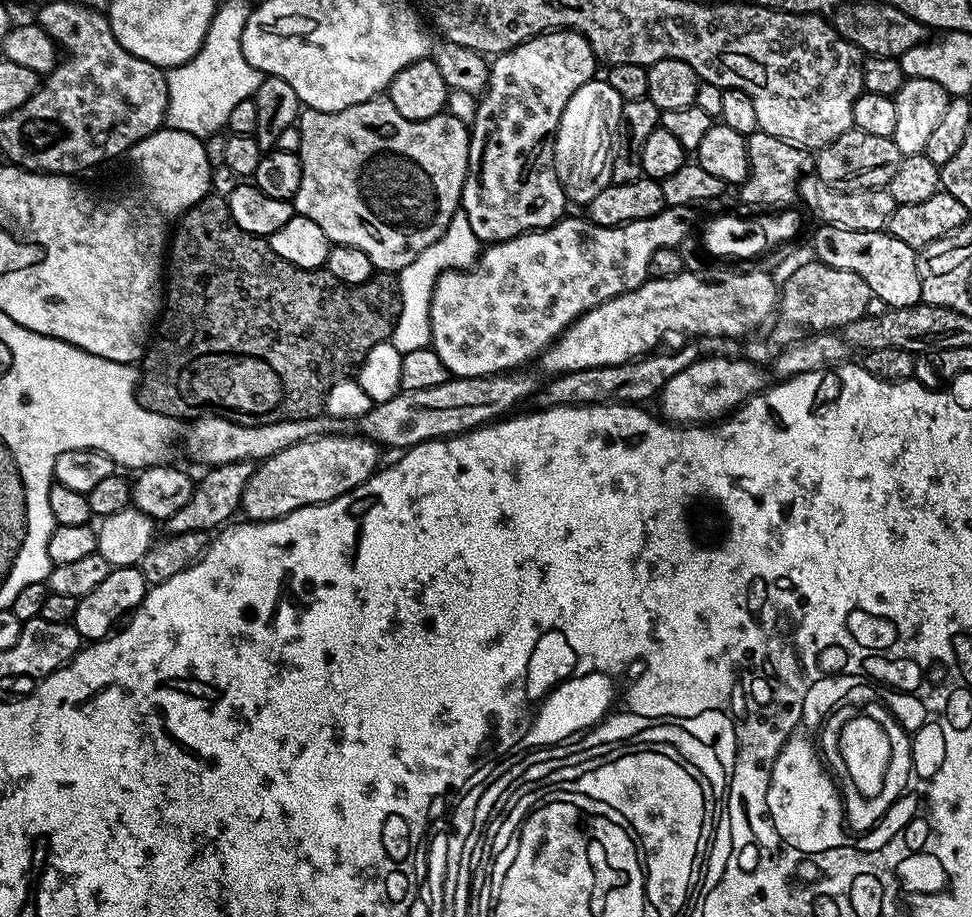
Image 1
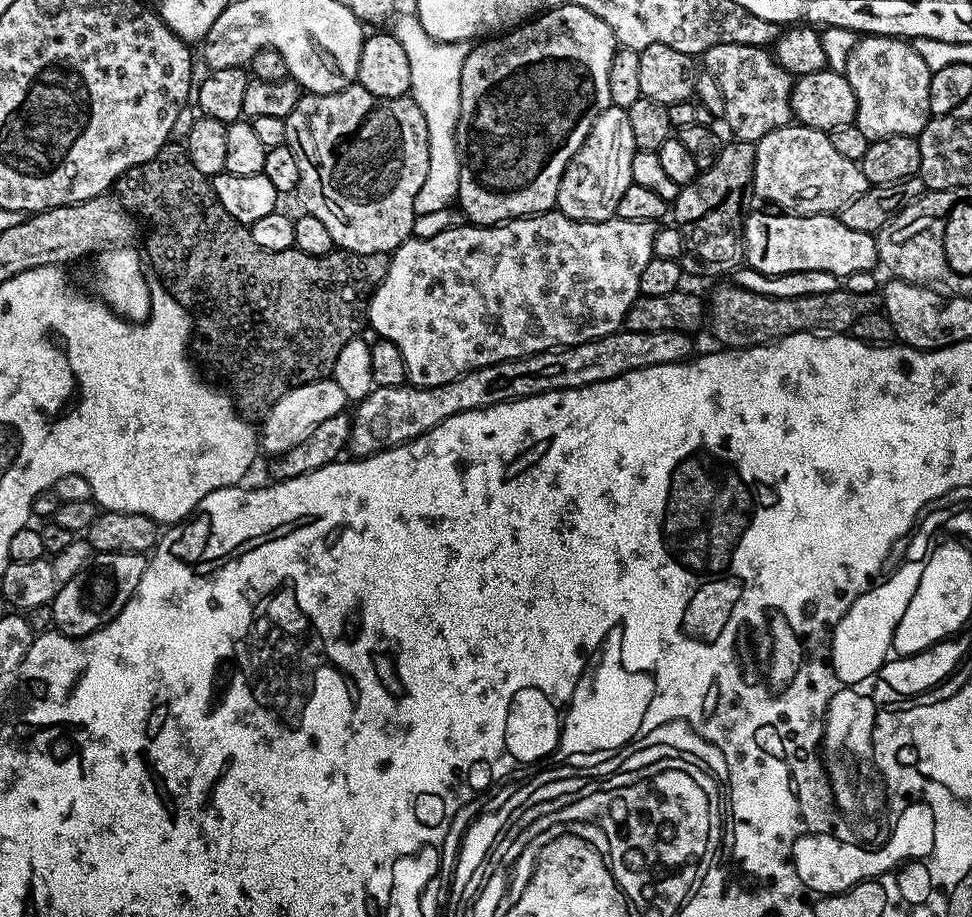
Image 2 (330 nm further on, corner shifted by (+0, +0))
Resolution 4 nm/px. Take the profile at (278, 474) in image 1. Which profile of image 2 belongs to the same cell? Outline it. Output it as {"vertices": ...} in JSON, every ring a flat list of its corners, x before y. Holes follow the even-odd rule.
{"vertices":[[669,328,653,332,621,330,569,348,554,348,550,352,536,352,533,356,523,356,517,360,494,362,442,386,373,387,372,393,355,405,356,412,351,413,352,429,347,451,356,458,372,456,429,432,459,412,489,408,495,404,505,404,547,392,561,392,567,388,590,386,650,366,678,364,693,355,692,340,689,333]]}

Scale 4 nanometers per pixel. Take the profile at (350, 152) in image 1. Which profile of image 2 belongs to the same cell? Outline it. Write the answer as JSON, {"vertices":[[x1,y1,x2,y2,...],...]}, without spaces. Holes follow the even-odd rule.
{"vertices":[[353,82,349,88,343,88,341,92,330,94,304,94,301,95,298,106,288,116,284,117,286,126,286,143,288,148,298,158,298,174,300,175,300,187,298,197,304,203,303,211,307,215,318,218,326,230,330,230,330,238,337,249,346,252,361,252,362,254,374,254,375,252,393,253,399,244,412,236,412,223,416,221,414,210,414,198,422,182,426,182,426,166,430,166,430,150,428,149,428,122,422,110,416,105,411,95,398,98,378,98,370,94,359,82]]}

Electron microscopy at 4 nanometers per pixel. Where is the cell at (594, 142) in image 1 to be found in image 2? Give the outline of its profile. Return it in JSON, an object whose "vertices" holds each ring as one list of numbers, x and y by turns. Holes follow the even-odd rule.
{"vertices":[[609,106,598,114,586,142,574,154,558,186,556,208,571,220,611,220,616,216,618,201,632,184,630,162,637,151,634,133,630,131,627,108]]}

